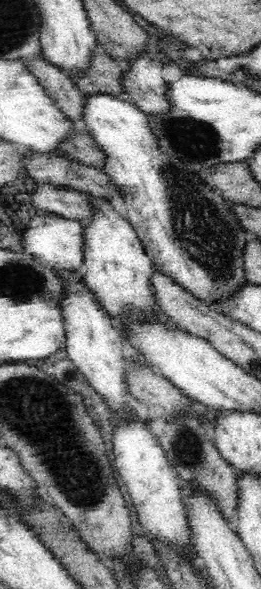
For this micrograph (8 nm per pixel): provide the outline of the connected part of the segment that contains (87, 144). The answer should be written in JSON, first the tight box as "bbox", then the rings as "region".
{"bbox":[58,126,104,169],"region":[[[73,126],[68,131],[68,135],[60,141],[58,149],[70,159],[79,161],[84,165],[100,169],[104,167],[104,152],[101,151],[100,146],[86,129],[80,130]]]}

